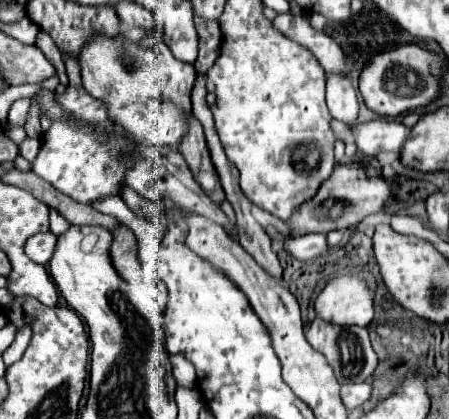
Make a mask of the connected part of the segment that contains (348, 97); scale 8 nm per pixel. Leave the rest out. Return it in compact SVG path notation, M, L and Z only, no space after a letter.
M327 75L327 107L331 115L345 125L357 125L359 101L349 79L335 79L335 75Z

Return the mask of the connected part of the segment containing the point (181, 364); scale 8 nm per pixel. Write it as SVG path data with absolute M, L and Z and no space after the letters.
M169 355L169 361L173 365L173 377L177 381L179 387L185 387L185 389L195 389L195 369L191 363L187 363L187 359L183 359L183 355Z

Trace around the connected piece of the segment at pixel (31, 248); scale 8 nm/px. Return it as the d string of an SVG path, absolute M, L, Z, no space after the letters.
M51 231L47 233L37 233L37 235L31 235L25 243L25 253L31 261L35 263L47 263L47 259L51 257L51 251L55 249L55 235Z

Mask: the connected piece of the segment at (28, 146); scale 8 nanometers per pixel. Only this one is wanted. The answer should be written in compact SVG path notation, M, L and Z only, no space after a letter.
M25 139L23 143L21 143L21 147L19 147L19 151L21 151L21 155L27 159L27 161L33 161L37 155L39 155L39 149L41 149L41 141L39 139Z

